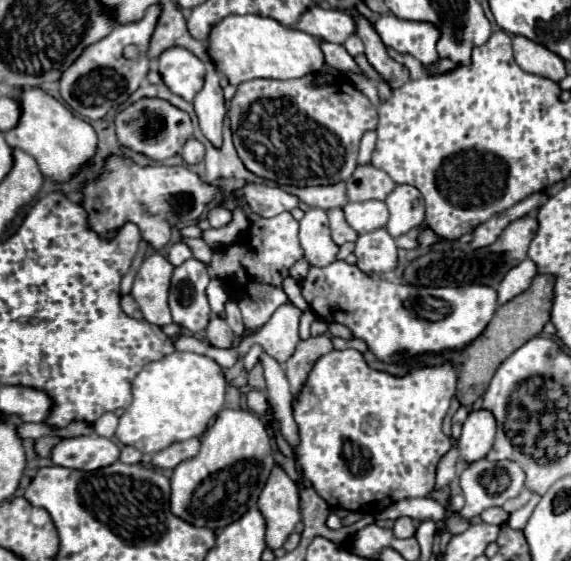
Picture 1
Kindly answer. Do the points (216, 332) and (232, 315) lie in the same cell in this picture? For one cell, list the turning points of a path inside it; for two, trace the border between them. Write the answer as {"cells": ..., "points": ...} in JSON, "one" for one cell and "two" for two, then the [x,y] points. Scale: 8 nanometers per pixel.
{"cells":"two","points":[[224,316],[225,320],[227,320],[227,322],[229,323],[229,326],[231,327],[231,330],[233,331],[234,337],[236,339]]}

